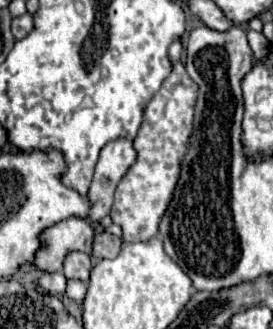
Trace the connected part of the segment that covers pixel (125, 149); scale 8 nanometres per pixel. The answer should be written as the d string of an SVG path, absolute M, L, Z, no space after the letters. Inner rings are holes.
M130 139L110 141L102 149L100 161L94 171L94 181L88 191L88 197L92 197L92 213L88 215L88 219L92 223L100 223L102 217L110 215L110 209L114 203L114 191L120 179L136 163L136 157L138 153Z

